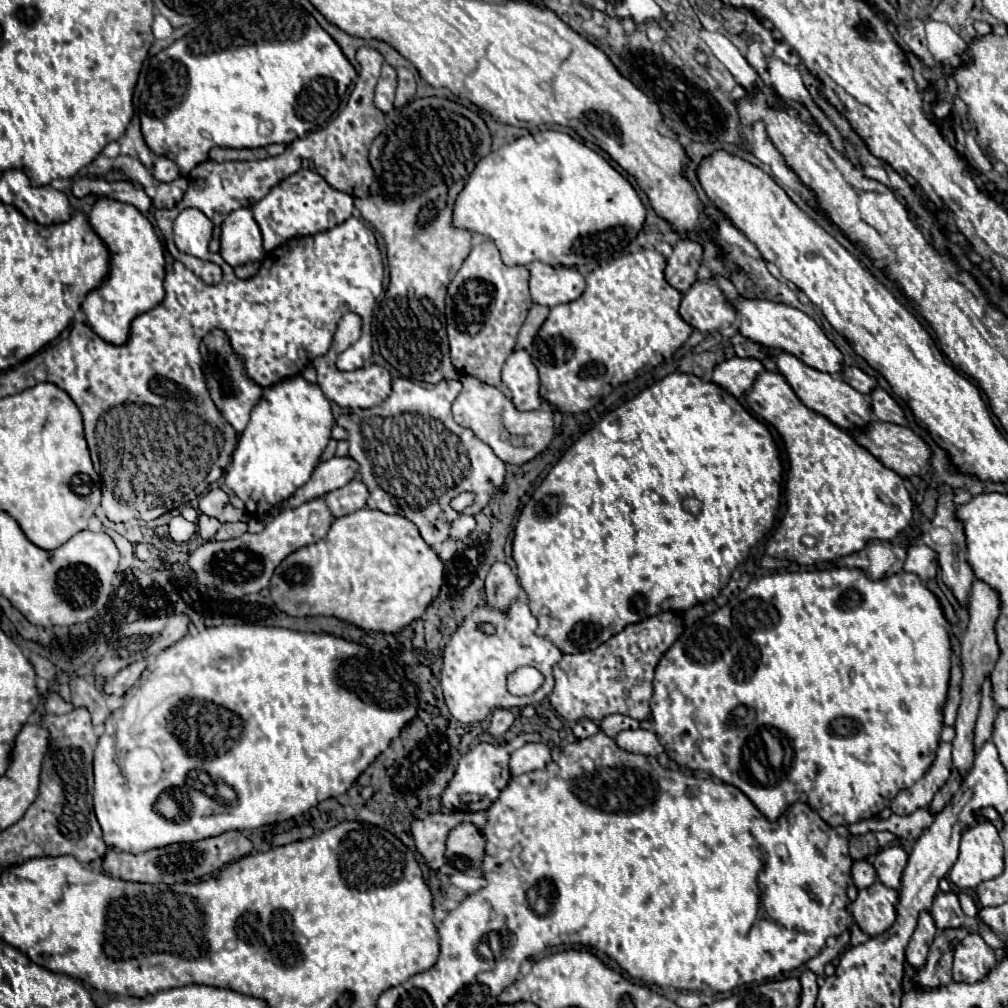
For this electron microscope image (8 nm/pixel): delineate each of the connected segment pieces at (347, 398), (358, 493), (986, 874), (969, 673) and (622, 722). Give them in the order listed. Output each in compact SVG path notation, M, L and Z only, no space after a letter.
M327 352L319 358L315 358L311 364L317 370L317 382L319 382L321 390L325 392L325 396L341 408L371 408L371 406L377 406L379 402L383 402L391 392L391 376L383 366L371 364L367 368L359 368L353 372L341 372L335 366L333 352Z
M357 478L345 484L343 488L337 488L325 494L325 502L327 502L327 508L331 510L331 516L341 518L341 516L347 516L365 508L367 496L369 496L367 486Z
M989 820L967 828L961 836L959 858L949 872L957 888L975 888L1003 872L1003 844Z
M975 580L973 590L971 590L971 600L969 600L969 626L967 632L961 640L961 662L963 662L963 680L961 680L961 704L957 710L957 720L955 720L955 738L953 738L953 768L951 776L945 782L945 786L935 794L935 798L929 804L929 812L935 816L939 814L947 802L953 798L953 794L959 790L963 778L969 774L975 758L975 748L973 748L973 728L977 722L979 714L979 702L981 702L981 682L985 680L987 674L991 674L997 658L999 658L999 648L997 648L997 638L993 632L993 626L999 618L999 596L997 592L987 586L985 582Z
M611 714L611 716L605 716L605 718L601 720L599 728L601 728L607 736L615 738L615 736L617 736L619 732L623 732L623 730L635 730L635 728L639 728L639 722L633 720L633 718L629 718L629 716L625 716L625 714Z

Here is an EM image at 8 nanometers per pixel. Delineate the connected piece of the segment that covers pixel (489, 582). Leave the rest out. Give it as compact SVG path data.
M495 562L493 578L485 578L485 602L489 608L499 612L507 612L511 602L517 600L521 586L517 576L505 562Z

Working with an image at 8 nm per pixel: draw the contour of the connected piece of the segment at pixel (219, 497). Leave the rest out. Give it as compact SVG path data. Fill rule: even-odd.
M213 488L213 490L205 492L203 496L199 496L199 510L207 516L217 518L223 524L249 518L245 510L237 510L235 506L231 506L229 496L221 488Z

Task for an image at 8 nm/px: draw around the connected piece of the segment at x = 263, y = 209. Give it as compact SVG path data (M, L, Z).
M301 169L273 187L251 209L263 234L263 246L267 252L271 252L275 246L291 238L311 236L345 222L353 212L353 198L345 192L331 188L318 173Z

